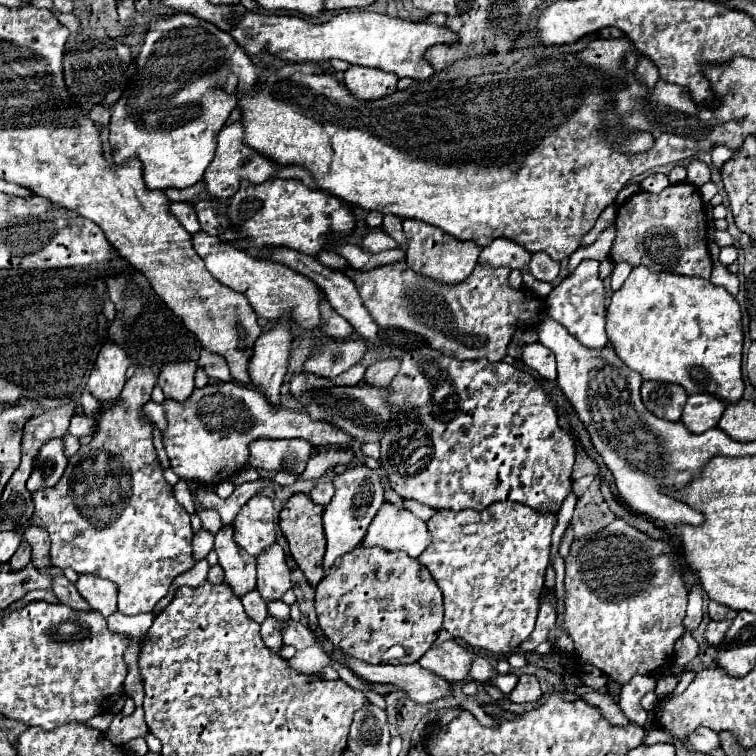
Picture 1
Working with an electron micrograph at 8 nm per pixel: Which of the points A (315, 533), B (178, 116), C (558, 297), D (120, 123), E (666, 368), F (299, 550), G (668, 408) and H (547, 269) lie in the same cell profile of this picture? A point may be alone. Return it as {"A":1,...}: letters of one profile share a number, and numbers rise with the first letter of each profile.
{"A":1,"B":2,"C":3,"D":2,"E":4,"F":1,"G":5,"H":6}

